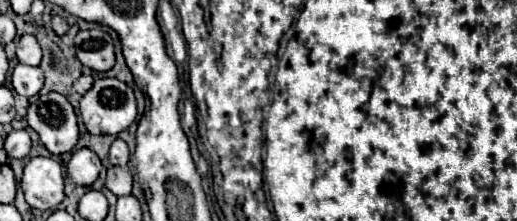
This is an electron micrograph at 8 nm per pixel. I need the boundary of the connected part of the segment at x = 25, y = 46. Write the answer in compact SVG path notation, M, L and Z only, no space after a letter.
M23 34L17 42L17 58L21 64L39 66L41 62L41 46L33 34Z

